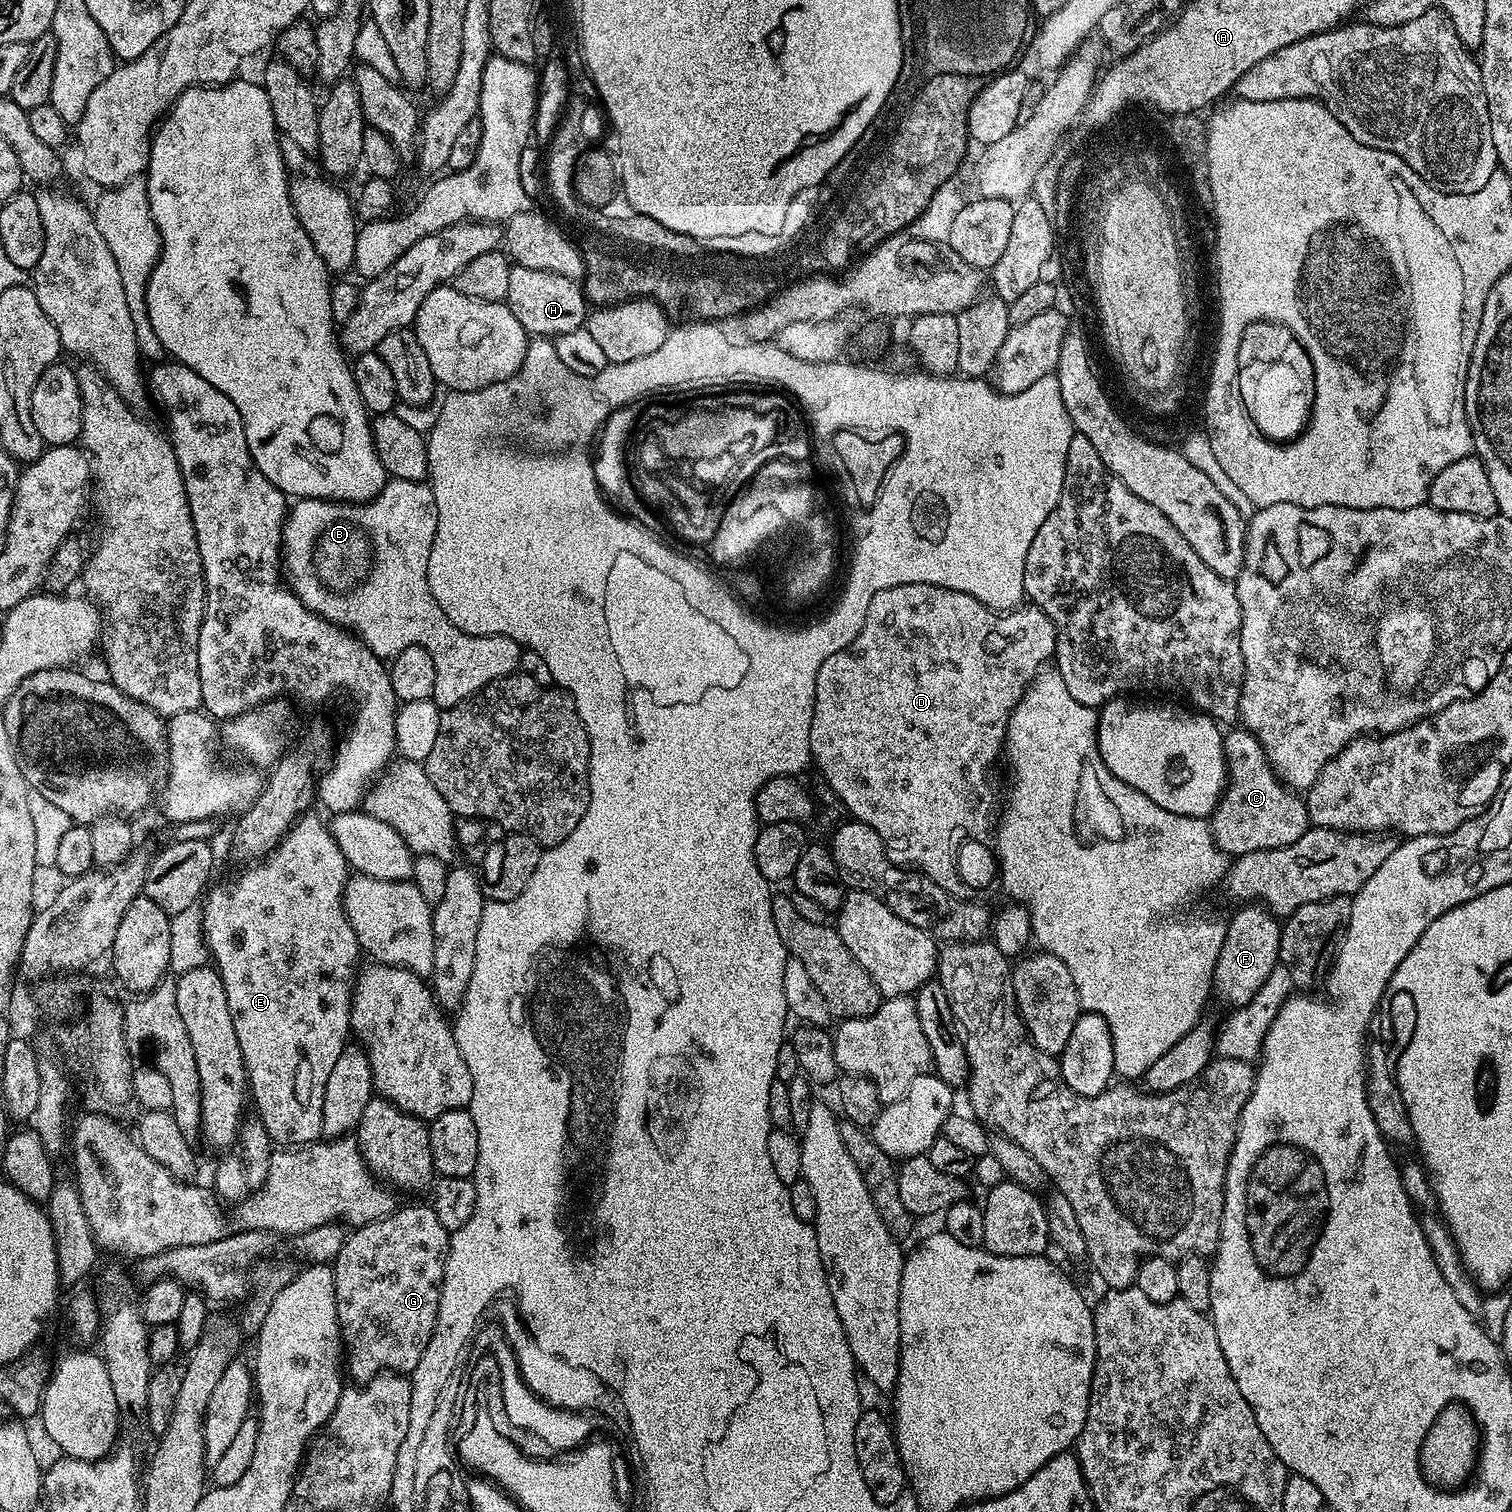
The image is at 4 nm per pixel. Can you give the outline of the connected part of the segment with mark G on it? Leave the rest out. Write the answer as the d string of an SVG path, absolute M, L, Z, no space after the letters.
M427 1203L416 1204L413 1208L397 1207L389 1216L345 1235L342 1250L338 1250L331 1269L340 1338L346 1353L346 1372L356 1379L353 1381L367 1382L381 1374L410 1374L418 1362L422 1362L422 1354L426 1354L438 1318L449 1239L450 1233L438 1222L434 1208Z

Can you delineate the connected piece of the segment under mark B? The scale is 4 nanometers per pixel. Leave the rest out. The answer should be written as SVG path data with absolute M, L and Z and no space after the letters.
M389 479L385 483L384 489L376 497L363 504L346 504L343 500L306 500L300 498L291 505L284 522L282 568L286 573L287 583L292 591L309 610L317 612L323 620L337 624L341 630L347 630L349 633L355 634L381 660L391 661L392 657L396 656L406 646L422 646L426 650L426 654L430 654L430 658L434 658L434 694L432 700L443 710L453 708L468 696L482 691L490 682L517 671L520 667L522 645L514 642L514 638L506 638L505 636L466 634L462 630L458 630L458 626L454 626L454 622L450 622L450 618L446 618L442 606L438 606L438 602L434 602L434 594L430 594L430 586L428 585L428 563L430 562L430 546L434 546L434 534L437 526L438 506L432 493L432 485L428 482Z

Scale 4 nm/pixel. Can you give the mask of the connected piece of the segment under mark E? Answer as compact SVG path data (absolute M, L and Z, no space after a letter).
M305 814L292 825L282 842L267 856L257 859L241 876L233 878L229 884L213 883L207 889L202 900L204 914L204 943L208 946L211 963L219 972L224 989L228 1009L232 1011L234 1034L238 1034L238 1046L244 1059L244 1073L248 1076L250 1096L256 1099L255 1111L266 1126L270 1138L280 1146L303 1146L315 1144L322 1136L322 1094L326 1094L326 1078L330 1078L330 1070L334 1070L334 1062L342 1054L344 1045L349 1043L352 1026L352 990L358 975L356 963L362 957L362 949L356 931L344 913L344 883L348 881L350 867L338 843L329 832L329 825L313 814Z

